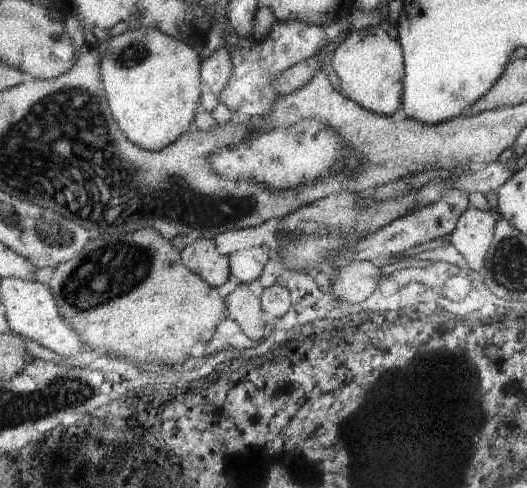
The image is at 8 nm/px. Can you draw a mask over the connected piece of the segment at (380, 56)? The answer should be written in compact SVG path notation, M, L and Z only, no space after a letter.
M370 26L347 33L344 41L337 46L333 54L332 67L341 81L341 92L350 100L362 105L362 108L386 117L394 116L400 108L403 108L406 68L404 52L400 42L396 38L390 38L381 26Z

